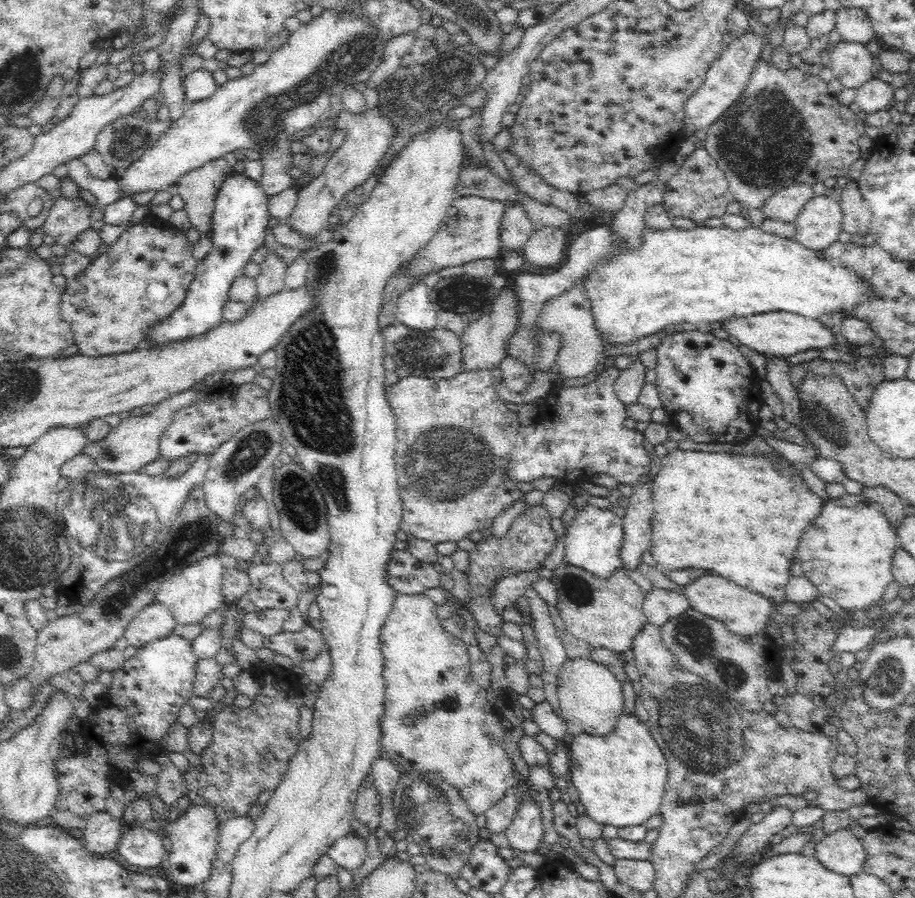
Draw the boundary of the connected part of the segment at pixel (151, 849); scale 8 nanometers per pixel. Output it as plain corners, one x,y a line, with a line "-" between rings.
135,825
124,828
116,846
117,854
123,856
128,864
140,868
158,866
164,850
162,839
156,832

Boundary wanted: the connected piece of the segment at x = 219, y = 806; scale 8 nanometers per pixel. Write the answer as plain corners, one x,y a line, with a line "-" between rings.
260,660
257,665
276,672
278,680
264,680
252,704
242,710
240,722
220,722
220,714
213,716
211,743
200,756
204,774
183,776
189,802
207,802
214,807
220,822
247,816
258,793
272,792
286,776
290,759
303,741
298,727
300,708
303,706
301,697
292,695
292,692
289,694
278,686
280,678
290,672
273,660

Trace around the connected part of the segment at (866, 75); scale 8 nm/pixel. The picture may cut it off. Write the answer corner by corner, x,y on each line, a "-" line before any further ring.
840,41
832,44
832,49
828,66
843,88
860,88
862,84
876,77
872,75
874,56
866,45

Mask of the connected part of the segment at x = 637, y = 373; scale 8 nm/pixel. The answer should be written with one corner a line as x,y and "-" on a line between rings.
634,358
631,365
620,371
618,378
614,380
614,393
618,397
618,401
624,403
624,406
636,404
639,399
644,383
644,375
647,367
642,361

